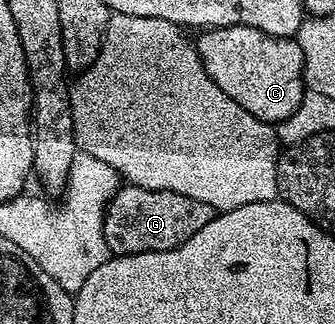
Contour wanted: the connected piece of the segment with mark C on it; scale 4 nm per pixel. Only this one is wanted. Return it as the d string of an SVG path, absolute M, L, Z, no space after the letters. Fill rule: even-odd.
M250 26L209 28L199 33L194 43L206 74L242 110L254 114L262 122L276 126L288 119L298 109L306 91L304 83L303 54L295 39L286 36L262 34Z

